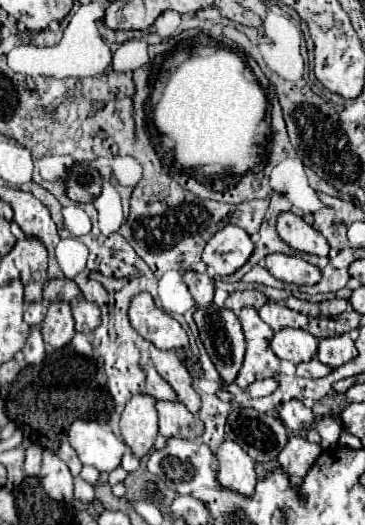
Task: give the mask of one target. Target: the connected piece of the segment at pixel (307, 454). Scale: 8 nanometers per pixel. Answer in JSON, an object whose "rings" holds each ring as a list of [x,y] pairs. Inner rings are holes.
{"rings":[[[291,437],[287,441],[285,449],[279,453],[279,467],[285,471],[285,475],[289,475],[289,483],[293,483],[293,487],[301,487],[305,471],[309,471],[321,451],[321,445],[309,443],[303,437]]]}

